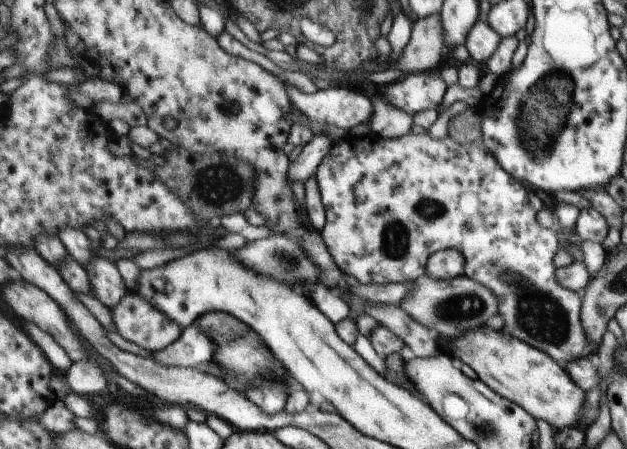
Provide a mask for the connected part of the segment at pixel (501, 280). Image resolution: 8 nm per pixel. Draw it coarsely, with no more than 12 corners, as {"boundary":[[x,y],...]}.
{"boundary":[[482,140],[333,144],[315,178],[344,273],[414,283],[432,254],[502,332],[595,360],[559,232]]}

